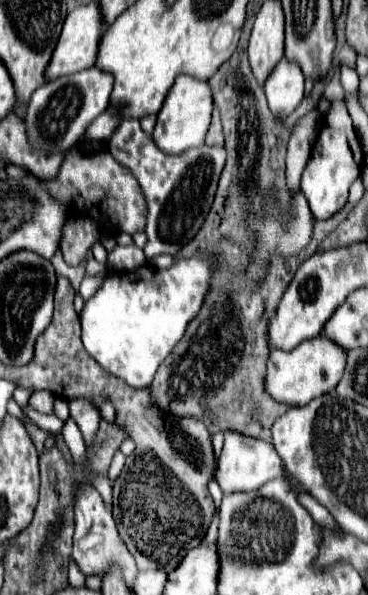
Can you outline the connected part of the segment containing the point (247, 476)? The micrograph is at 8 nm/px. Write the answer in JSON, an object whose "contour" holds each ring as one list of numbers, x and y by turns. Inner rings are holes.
{"contour":[[227,429,225,431,225,443,223,443,223,449,219,455,219,471,217,471,217,483,221,485,221,489,225,493,255,491,271,479,285,479,287,481,283,461,277,455,275,447,263,439,255,439,255,437,237,433,233,429]]}

